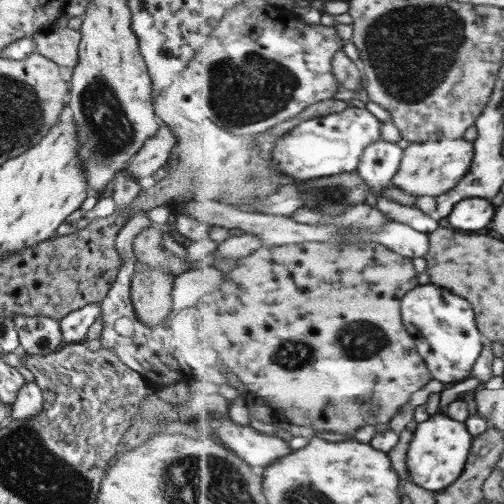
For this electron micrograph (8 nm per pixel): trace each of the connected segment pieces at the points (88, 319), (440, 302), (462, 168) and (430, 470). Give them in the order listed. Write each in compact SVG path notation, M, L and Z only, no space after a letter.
M98 303L82 306L77 310L68 312L58 320L60 333L64 344L83 342L87 329L95 323L100 316Z
M431 282L419 285L402 299L402 319L417 341L418 351L433 378L448 386L472 376L485 336L479 330L475 309L467 298Z
M445 139L423 143L411 143L404 150L400 169L393 177L393 186L406 190L413 196L438 197L449 192L468 175L475 157L474 142L460 139Z
M445 412L433 415L427 422L418 423L407 462L415 484L435 494L451 487L462 476L473 444L474 436L466 423L455 420Z

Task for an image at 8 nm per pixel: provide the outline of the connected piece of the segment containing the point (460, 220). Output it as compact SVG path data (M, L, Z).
M463 200L455 206L448 222L459 230L483 230L495 216L489 200Z

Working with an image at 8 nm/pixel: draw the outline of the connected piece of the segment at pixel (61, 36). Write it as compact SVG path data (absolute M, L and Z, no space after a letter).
M50 27L30 36L35 53L47 57L59 67L73 68L77 64L80 33L68 27Z

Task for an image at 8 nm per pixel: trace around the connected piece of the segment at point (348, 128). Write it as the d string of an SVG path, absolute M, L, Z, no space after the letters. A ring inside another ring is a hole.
M356 104L340 113L307 119L280 137L271 151L275 168L292 179L300 181L345 172L357 172L367 146L381 139L381 121L367 108Z

